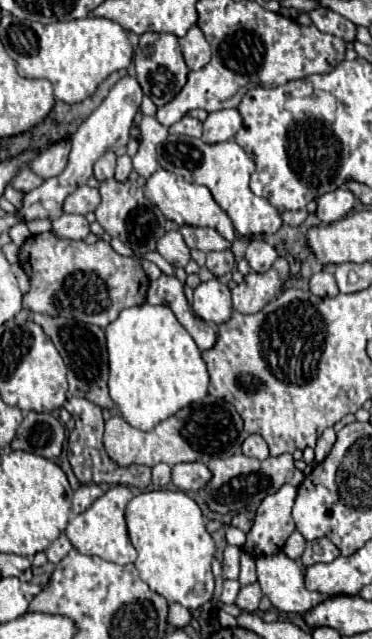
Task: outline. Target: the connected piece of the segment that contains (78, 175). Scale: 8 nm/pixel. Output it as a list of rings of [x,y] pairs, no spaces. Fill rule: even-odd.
[[[125,76],[121,78],[111,92],[107,94],[107,98],[101,102],[101,106],[79,126],[79,130],[69,138],[71,142],[71,152],[69,152],[69,162],[67,168],[55,176],[55,178],[47,178],[39,188],[27,192],[23,196],[23,206],[17,210],[17,216],[21,222],[31,222],[31,220],[55,220],[63,214],[63,200],[75,192],[79,186],[85,186],[87,180],[93,176],[93,164],[107,152],[107,150],[117,150],[121,146],[127,146],[129,142],[129,128],[133,124],[133,118],[141,106],[141,86],[137,82],[137,78],[133,76]]]

